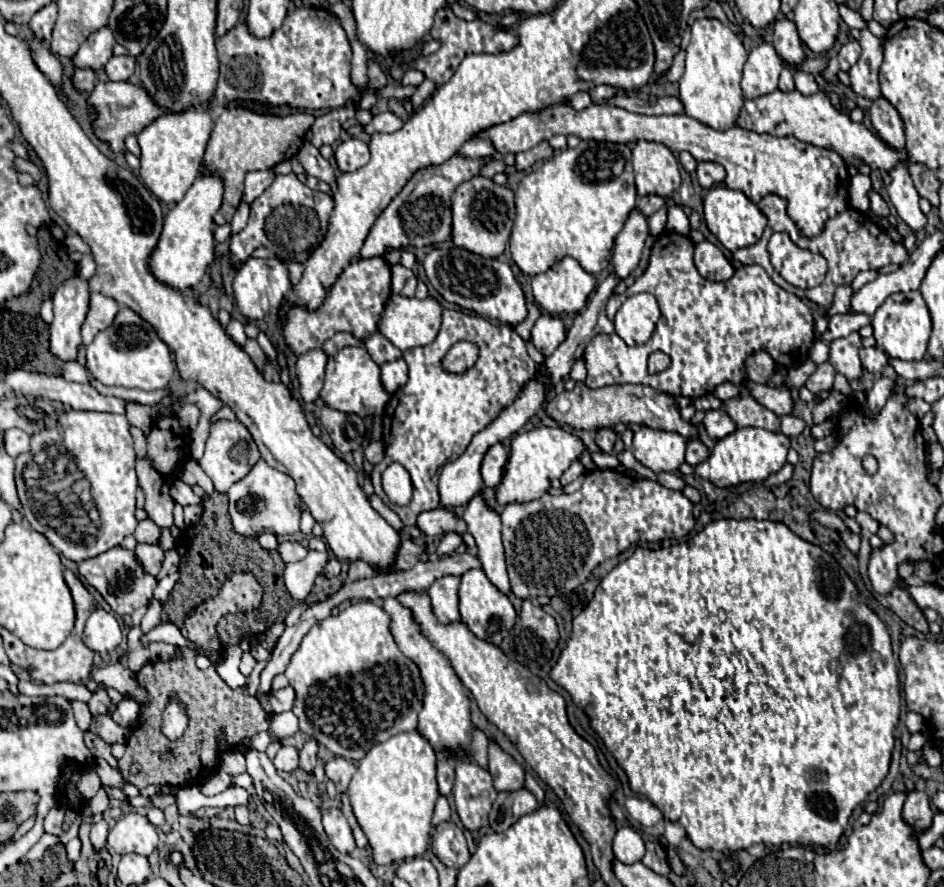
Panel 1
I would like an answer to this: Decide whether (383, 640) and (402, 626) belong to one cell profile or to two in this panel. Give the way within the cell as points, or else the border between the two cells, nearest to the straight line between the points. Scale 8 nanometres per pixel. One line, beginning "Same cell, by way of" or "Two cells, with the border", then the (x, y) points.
Two cells, with the border (380, 603), (385, 612), (391, 616), (391, 632), (395, 637), (397, 646), (399, 646), (401, 652), (407, 658), (410, 658), (417, 664), (423, 679)

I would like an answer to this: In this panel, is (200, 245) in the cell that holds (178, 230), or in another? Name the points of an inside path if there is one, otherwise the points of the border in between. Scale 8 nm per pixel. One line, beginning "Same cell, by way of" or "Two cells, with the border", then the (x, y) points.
Same cell, by way of (208, 241)

